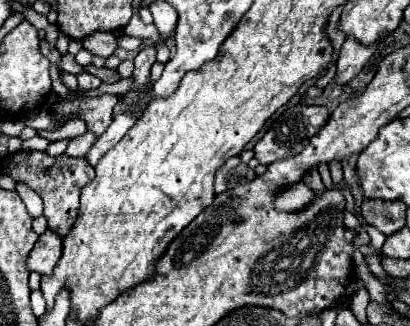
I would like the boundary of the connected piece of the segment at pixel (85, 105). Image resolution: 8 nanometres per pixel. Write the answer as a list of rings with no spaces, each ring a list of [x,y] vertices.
[[[102,94],[96,98],[76,98],[74,102],[60,100],[52,108],[52,114],[68,116],[76,112],[80,114],[80,118],[84,118],[84,122],[88,124],[88,130],[100,136],[110,126],[112,108],[116,106],[116,102],[118,102],[118,96],[112,96],[112,94]]]

